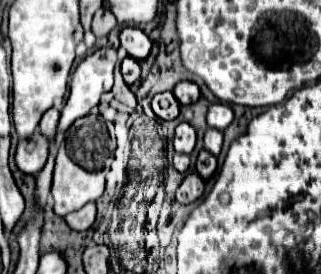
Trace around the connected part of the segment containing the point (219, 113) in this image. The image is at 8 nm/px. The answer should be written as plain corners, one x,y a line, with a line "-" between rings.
213,103
209,107
209,111
207,111
209,127
215,127
215,129
223,131
231,121
233,121
233,111
227,103

